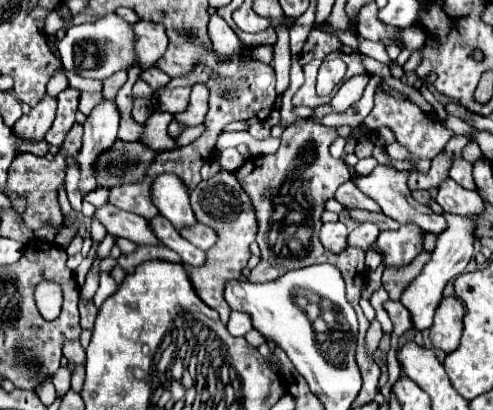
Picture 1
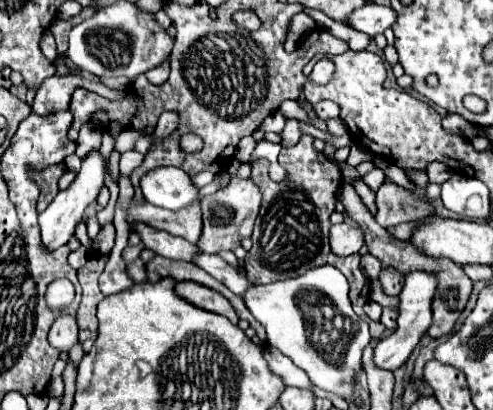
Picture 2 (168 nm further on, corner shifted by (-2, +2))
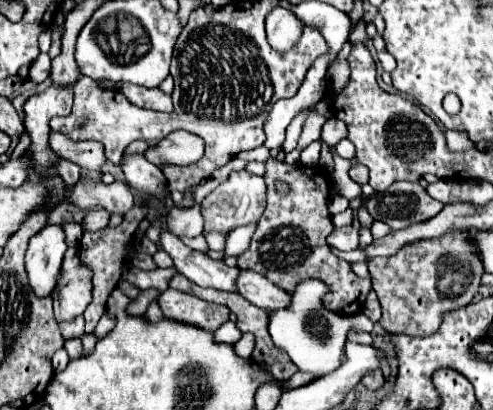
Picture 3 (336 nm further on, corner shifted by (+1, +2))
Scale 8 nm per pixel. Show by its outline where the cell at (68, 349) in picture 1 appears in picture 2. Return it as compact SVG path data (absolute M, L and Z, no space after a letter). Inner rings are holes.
M61 314L49 330L49 342L51 342L51 346L55 346L61 352L69 352L79 342L77 332L79 332L79 328L77 328L75 316Z

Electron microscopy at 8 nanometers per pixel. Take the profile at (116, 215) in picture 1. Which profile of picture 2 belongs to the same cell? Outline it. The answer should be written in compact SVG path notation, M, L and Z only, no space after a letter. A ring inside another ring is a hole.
M137 224L131 226L133 232L137 232L145 244L145 248L153 250L155 254L171 260L183 260L183 262L193 262L193 254L199 254L199 248L183 238L171 236L163 230L153 230L151 226Z

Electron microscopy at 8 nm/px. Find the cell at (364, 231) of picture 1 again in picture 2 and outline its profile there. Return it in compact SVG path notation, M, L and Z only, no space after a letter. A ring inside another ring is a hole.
M385 182L377 190L377 222L383 228L397 226L403 222L413 222L433 214L435 208L429 198L417 196L407 188L401 188L393 182Z

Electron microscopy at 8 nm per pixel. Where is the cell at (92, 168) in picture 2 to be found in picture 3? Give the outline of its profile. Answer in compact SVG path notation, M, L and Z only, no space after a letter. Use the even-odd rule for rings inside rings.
M48 224L30 238L26 252L26 272L30 286L38 296L50 294L50 290L56 286L56 274L62 266L64 252L64 228L60 224Z

